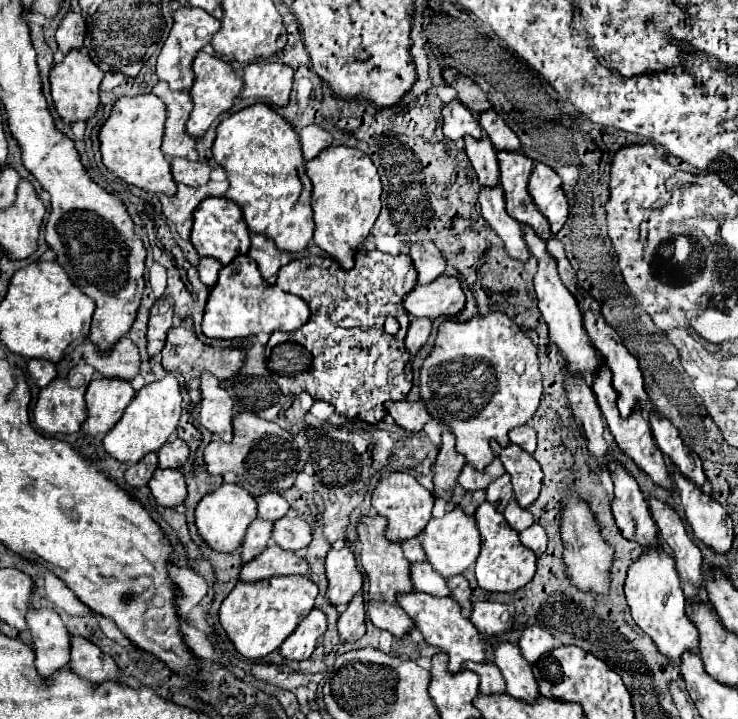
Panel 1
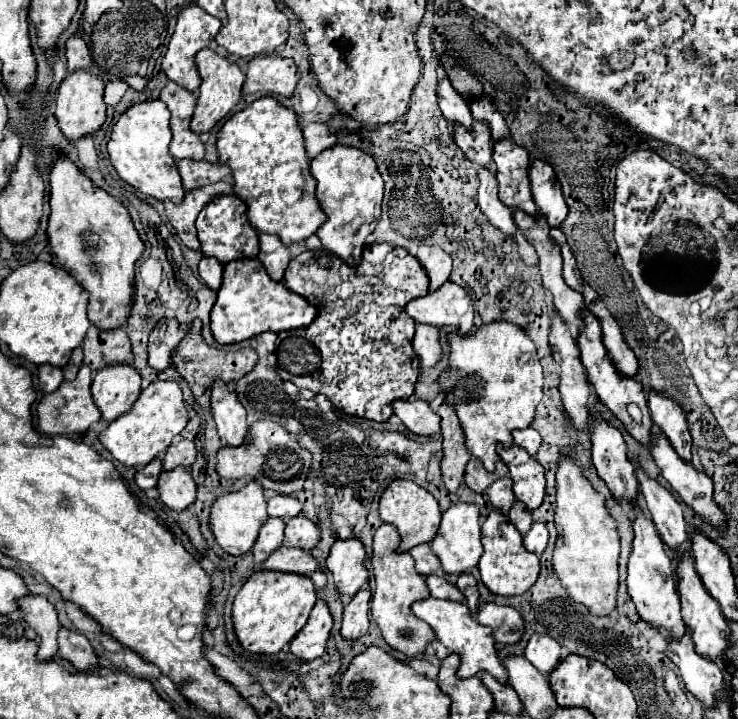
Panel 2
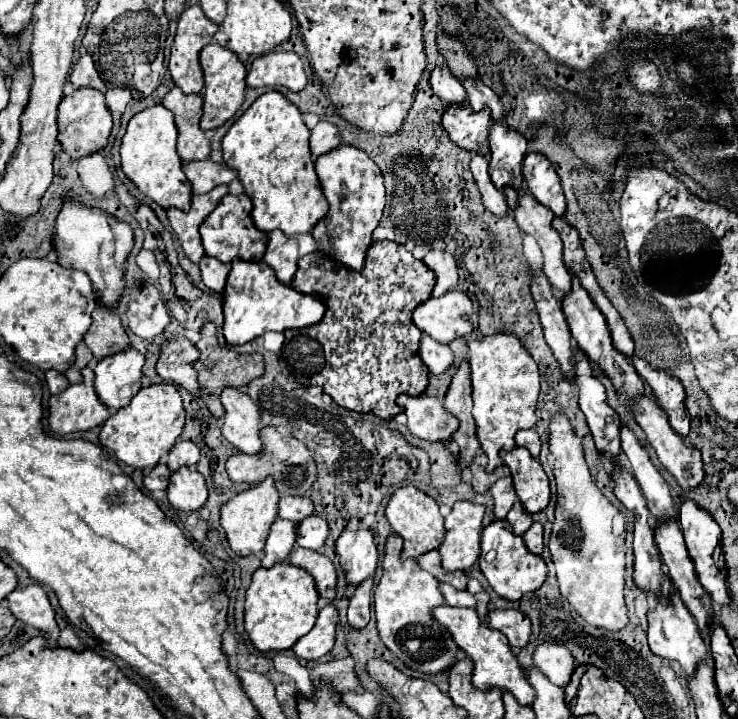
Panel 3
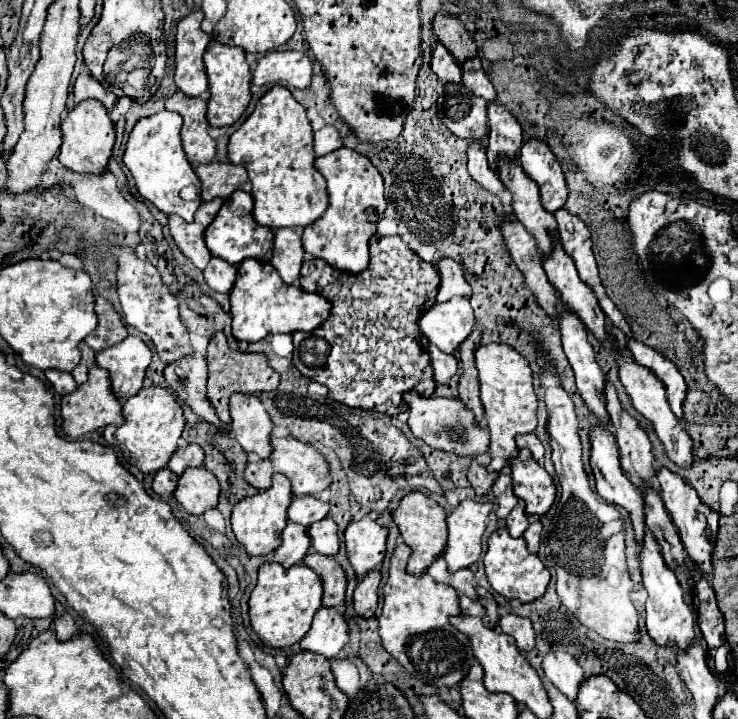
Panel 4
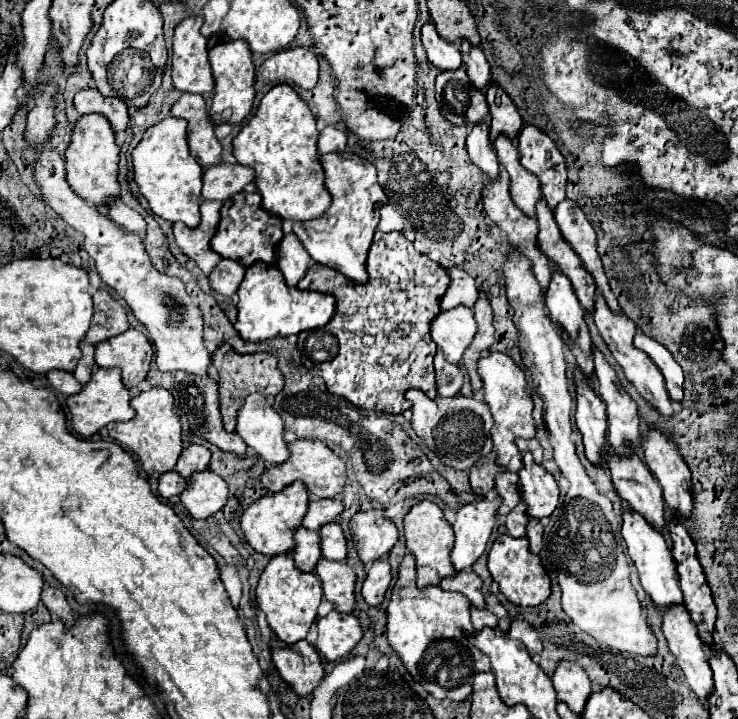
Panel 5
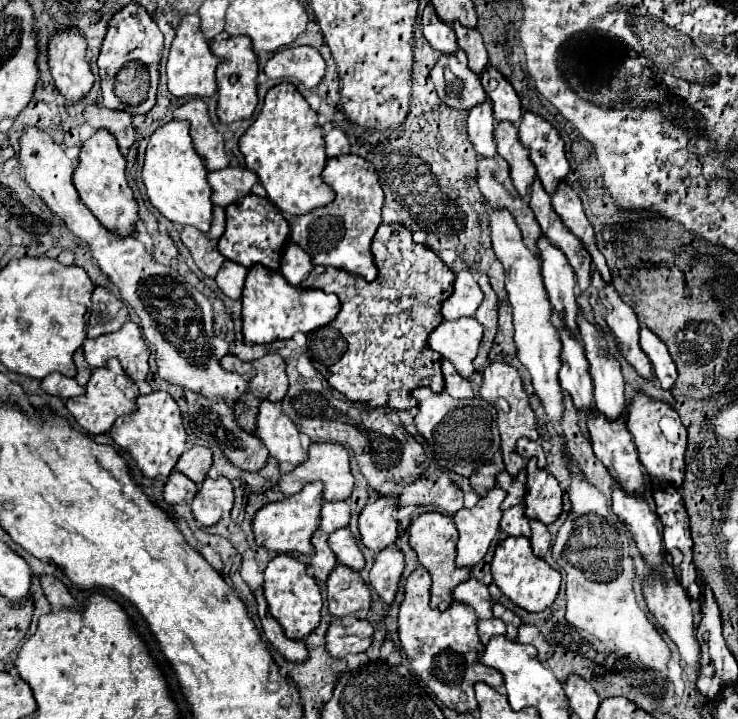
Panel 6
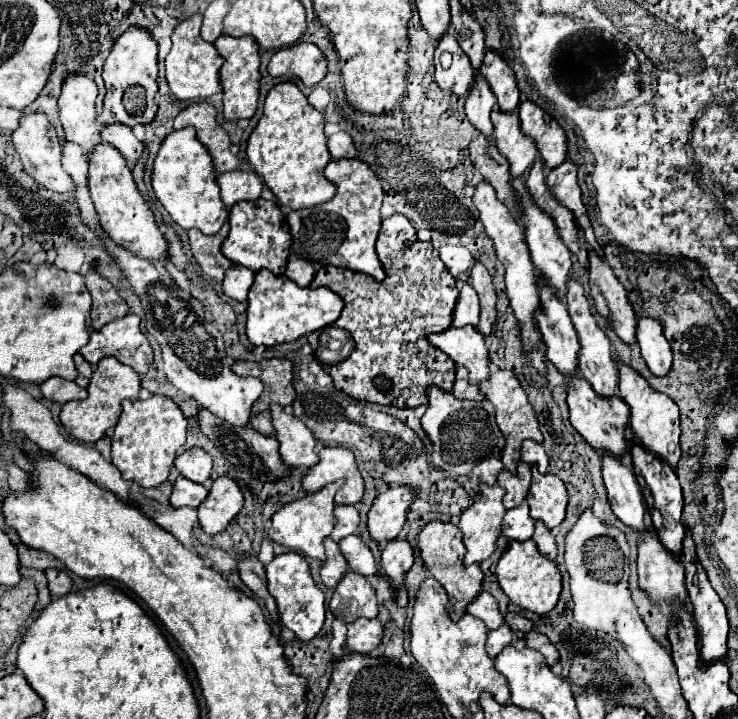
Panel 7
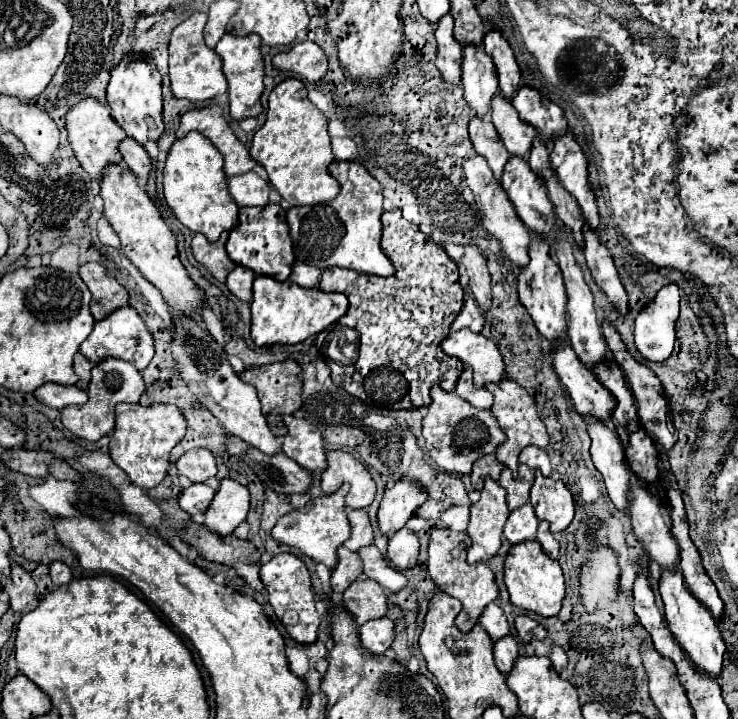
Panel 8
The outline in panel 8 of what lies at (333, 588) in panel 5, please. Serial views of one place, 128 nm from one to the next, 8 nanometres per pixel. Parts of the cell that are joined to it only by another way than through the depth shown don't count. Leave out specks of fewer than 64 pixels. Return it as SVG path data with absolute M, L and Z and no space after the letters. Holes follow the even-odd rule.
M370 578L356 580L344 592L342 604L348 612L352 612L358 626L366 624L368 620L384 618L388 610L388 598L386 598L384 588Z

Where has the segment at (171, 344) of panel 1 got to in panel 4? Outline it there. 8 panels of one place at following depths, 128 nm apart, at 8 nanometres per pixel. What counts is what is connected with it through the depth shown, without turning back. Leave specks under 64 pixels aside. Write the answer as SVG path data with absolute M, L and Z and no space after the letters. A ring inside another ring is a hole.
M220 332L210 338L208 350L206 350L206 360L208 360L208 372L210 372L210 378L208 378L208 398L210 398L212 406L216 408L218 418L224 424L232 422L230 412L228 412L228 400L230 400L232 394L236 394L236 392L242 392L242 394L272 392L280 384L280 374L274 368L270 368L270 364L268 364L264 354L252 354L252 352L240 354L238 350L232 350L226 344L226 336L220 334Z

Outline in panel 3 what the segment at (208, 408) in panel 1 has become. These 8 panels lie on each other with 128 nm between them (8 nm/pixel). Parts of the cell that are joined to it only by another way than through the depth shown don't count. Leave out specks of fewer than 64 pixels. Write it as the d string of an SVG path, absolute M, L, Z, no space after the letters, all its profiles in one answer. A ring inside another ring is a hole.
M224 388L222 392L224 404L224 420L222 420L222 436L240 452L256 454L262 450L260 442L260 418L262 412L254 406L252 398L246 390L238 388Z

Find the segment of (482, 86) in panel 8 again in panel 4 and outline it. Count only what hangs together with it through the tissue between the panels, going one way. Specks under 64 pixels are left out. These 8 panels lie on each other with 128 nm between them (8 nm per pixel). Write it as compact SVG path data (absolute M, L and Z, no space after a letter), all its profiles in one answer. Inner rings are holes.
M482 140L472 142L468 146L468 172L470 172L470 176L478 184L482 184L492 194L498 194L504 188L504 184L500 182L498 174L492 172L492 168L488 166L488 160L486 160L486 144Z

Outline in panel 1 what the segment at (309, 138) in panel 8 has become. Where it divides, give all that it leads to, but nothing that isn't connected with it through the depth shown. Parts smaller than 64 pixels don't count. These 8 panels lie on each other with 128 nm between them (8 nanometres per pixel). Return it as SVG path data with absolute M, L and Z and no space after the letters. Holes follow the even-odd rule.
M256 102L220 122L220 126L216 128L216 140L214 140L212 152L216 162L228 174L230 188L226 192L226 198L230 198L242 208L242 214L250 232L266 234L284 252L302 252L314 234L314 218L312 218L310 196L306 196L306 200L300 200L300 194L304 190L304 182L300 180L300 174L304 168L304 156L294 128L280 114L276 114L268 104Z

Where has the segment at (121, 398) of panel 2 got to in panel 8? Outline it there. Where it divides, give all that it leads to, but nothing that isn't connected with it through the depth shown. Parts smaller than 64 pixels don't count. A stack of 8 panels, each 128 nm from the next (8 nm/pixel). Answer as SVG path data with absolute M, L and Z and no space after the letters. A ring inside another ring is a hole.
M122 306L118 310L114 310L112 314L108 314L106 318L94 322L94 330L90 332L90 336L80 344L80 352L92 362L98 364L100 360L114 356L120 360L126 360L130 364L134 364L140 372L150 364L152 356L154 356L154 344L152 344L152 334L146 328L144 320L138 316L138 312L132 306Z

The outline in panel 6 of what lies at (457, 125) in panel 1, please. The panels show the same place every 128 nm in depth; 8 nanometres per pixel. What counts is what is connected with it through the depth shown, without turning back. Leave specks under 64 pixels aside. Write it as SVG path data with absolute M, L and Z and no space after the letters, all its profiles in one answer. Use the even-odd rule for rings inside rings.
M428 4L422 12L422 32L424 38L430 42L430 46L442 54L452 54L456 52L458 44L456 44L456 34L452 30L452 26L444 24L438 16L436 10L432 8L432 4Z

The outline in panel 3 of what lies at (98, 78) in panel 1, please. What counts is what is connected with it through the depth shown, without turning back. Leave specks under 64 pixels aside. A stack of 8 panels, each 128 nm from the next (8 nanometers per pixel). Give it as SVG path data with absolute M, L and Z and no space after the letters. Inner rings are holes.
M82 88L72 96L66 96L58 106L58 130L58 142L72 160L80 160L84 156L90 156L92 152L104 150L112 130L112 116L106 106L104 94L92 88Z

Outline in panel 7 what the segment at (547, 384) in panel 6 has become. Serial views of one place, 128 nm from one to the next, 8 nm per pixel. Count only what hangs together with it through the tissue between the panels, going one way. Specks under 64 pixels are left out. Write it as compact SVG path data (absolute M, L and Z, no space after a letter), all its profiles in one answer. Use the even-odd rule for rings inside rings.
M480 180L476 184L476 192L474 192L474 204L480 212L480 220L484 224L484 230L486 234L494 240L494 246L496 246L496 256L498 260L504 264L506 268L506 292L508 292L508 298L510 298L510 306L520 322L520 328L522 328L522 340L524 340L524 346L526 346L526 356L530 358L532 366L540 372L540 374L546 374L546 362L544 362L544 344L542 344L542 338L540 338L540 332L536 328L536 322L534 322L534 310L540 306L540 290L536 286L536 278L534 278L534 272L536 268L532 268L532 260L528 256L528 248L524 244L524 230L522 226L514 220L512 216L512 210L500 202L496 198L496 192L494 188L486 182L486 180Z

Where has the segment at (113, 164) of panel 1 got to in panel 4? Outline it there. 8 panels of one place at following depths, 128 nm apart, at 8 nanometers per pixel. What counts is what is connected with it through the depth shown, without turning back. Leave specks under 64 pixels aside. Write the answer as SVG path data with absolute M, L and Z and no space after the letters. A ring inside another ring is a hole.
M162 110L154 116L142 118L130 134L130 140L128 140L128 146L124 152L124 164L132 172L136 188L142 198L152 202L160 212L164 212L168 216L178 214L186 222L192 222L194 212L202 200L198 198L194 202L184 202L178 192L188 184L194 184L196 188L200 188L200 180L182 150L180 128L182 128L182 116L176 112Z

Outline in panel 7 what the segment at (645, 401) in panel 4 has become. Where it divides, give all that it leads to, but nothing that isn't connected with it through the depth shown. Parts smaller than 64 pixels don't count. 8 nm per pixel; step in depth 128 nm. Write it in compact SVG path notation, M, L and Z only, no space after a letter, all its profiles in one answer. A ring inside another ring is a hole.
M596 252L590 254L590 288L592 298L596 302L596 308L602 316L608 316L614 332L626 342L636 344L636 314L632 310L632 304L626 296L624 286L614 276L610 264L606 264Z

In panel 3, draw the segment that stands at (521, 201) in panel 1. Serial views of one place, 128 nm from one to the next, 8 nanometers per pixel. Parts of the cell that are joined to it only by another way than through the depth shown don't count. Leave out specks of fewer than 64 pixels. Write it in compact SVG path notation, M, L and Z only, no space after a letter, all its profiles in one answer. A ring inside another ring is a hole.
M504 122L490 126L490 178L496 188L522 188L522 160L526 154L526 138Z

